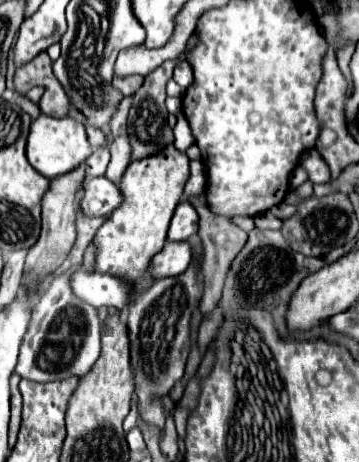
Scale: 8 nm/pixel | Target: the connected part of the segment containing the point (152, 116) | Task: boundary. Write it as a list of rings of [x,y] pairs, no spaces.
[[[176,60],[164,62],[160,68],[150,72],[144,78],[144,84],[132,94],[132,106],[130,106],[130,114],[128,114],[128,136],[130,136],[130,144],[132,144],[132,160],[140,160],[140,158],[152,156],[160,148],[164,148],[170,142],[174,142],[172,128],[168,126],[168,110],[164,106],[166,84],[172,78],[174,66],[176,66]]]

